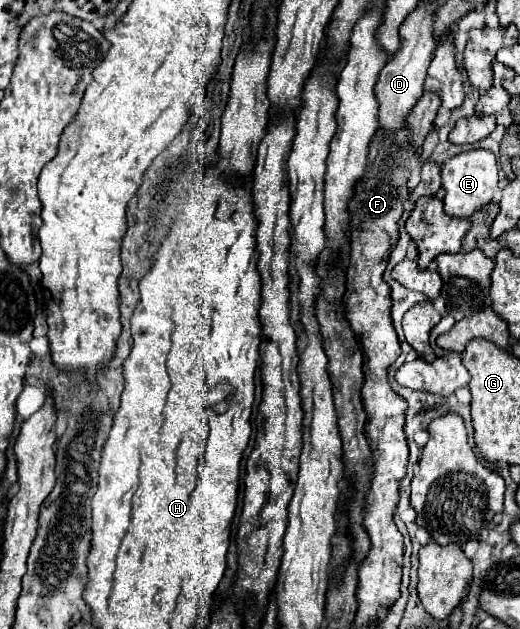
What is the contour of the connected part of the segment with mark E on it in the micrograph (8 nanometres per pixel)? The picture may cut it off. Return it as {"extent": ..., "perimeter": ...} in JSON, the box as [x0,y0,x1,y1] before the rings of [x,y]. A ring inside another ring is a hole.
{"extent":[441,150,499,218],"perimeter":[[[469,150],[463,154],[457,154],[453,158],[449,158],[443,164],[441,170],[441,178],[443,178],[443,188],[445,188],[445,212],[449,216],[457,216],[457,218],[471,218],[473,212],[477,212],[479,208],[487,206],[489,202],[493,202],[495,192],[499,190],[497,182],[499,182],[499,168],[497,168],[497,160],[493,156],[493,152],[489,150]]]}

